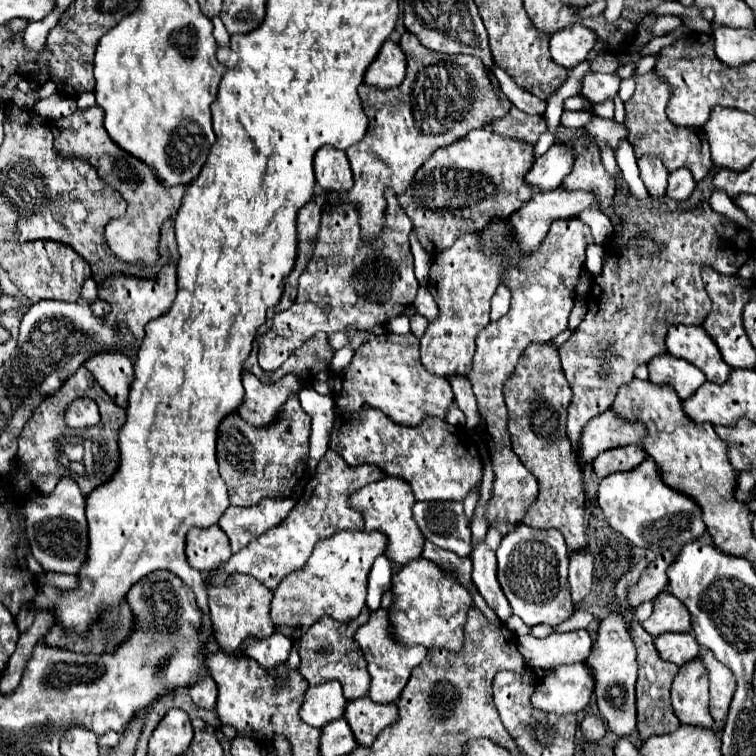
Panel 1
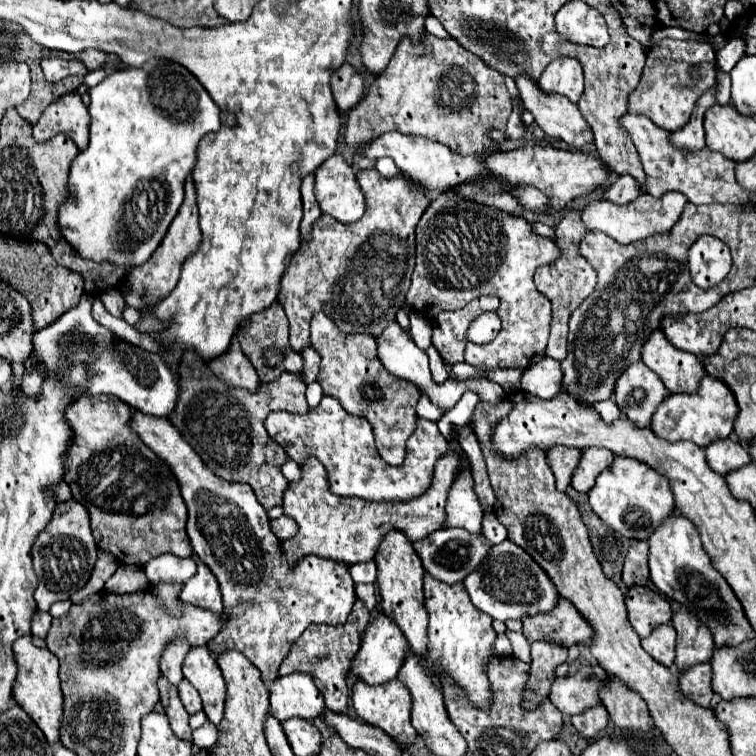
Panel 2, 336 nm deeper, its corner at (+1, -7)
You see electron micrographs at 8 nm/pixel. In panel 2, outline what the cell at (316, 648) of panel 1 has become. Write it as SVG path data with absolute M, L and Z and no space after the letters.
M355 601L353 611L347 619L345 625L309 625L305 629L305 633L291 645L289 655L285 657L285 661L279 667L279 677L289 675L289 673L307 673L313 677L317 689L323 693L325 697L325 705L327 709L335 711L335 713L343 713L349 705L349 687L347 687L347 673L351 669L351 661L355 659L355 653L359 651L361 645L361 637L365 633L369 625L369 611L365 609L363 601Z

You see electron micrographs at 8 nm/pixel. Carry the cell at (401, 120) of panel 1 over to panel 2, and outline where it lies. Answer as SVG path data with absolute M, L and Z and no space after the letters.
M427 37L419 45L413 45L411 41L403 39L397 45L397 51L389 61L387 69L375 77L373 85L369 87L369 93L359 101L359 105L355 105L347 113L343 137L347 147L355 155L363 155L363 147L367 147L369 141L389 131L399 131L405 135L421 135L431 141L439 141L459 155L479 155L487 151L493 143L489 131L491 129L505 131L509 115L511 115L511 97L505 89L503 75L495 73L495 69L491 69L489 65L483 65L479 57L467 53L467 49L457 45L455 39Z

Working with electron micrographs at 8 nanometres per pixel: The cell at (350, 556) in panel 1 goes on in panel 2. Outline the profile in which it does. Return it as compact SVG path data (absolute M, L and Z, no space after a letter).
M131 409L131 429L135 429L139 439L163 459L177 477L189 511L187 535L193 551L221 585L223 605L231 621L209 643L213 655L237 649L261 669L263 681L277 679L279 665L289 647L311 623L341 625L347 621L351 605L357 599L349 567L309 555L289 569L279 551L279 539L271 533L267 511L259 505L249 485L219 481L219 477L203 465L191 445L179 437L169 417L147 417L147 413Z

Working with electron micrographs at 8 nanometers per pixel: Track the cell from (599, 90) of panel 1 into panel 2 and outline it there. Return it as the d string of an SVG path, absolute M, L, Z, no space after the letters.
M625 113L619 123L623 123L623 129L629 133L631 141L635 143L639 157L643 161L643 169L647 173L645 191L653 197L661 197L667 191L679 191L683 193L691 203L741 203L747 201L751 195L739 187L735 181L735 161L727 159L725 155L713 153L707 147L699 153L681 153L673 149L669 143L669 133L657 125L653 125L645 115Z

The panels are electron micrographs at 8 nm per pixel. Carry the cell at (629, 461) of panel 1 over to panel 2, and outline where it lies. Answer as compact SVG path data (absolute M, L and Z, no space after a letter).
M599 447L583 449L583 457L573 473L573 479L571 479L571 487L581 493L591 491L599 473L605 471L613 463L613 459L615 459L615 455L607 449L599 449Z

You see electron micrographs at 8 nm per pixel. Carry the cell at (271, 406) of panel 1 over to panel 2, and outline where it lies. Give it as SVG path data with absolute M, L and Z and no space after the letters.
M233 339L231 349L229 349L225 355L209 361L207 365L209 365L209 369L211 369L225 385L243 387L243 389L247 389L247 391L251 391L251 393L255 393L255 389L259 389L259 383L261 383L261 381L259 381L259 375L255 373L251 361L243 355L237 339Z

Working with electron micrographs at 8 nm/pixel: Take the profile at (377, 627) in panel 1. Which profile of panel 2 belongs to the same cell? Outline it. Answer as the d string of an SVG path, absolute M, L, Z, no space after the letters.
M399 679L395 681L387 681L387 685L367 685L365 681L359 681L353 685L353 707L355 707L355 713L375 725L375 727L381 727L387 735L391 735L395 741L399 741L399 745L409 745L415 741L417 737L417 731L413 729L411 725L411 693L407 689L407 685L403 685Z

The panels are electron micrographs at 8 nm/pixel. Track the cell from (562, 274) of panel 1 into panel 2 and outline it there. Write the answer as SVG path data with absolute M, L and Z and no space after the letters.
M441 193L431 201L421 221L417 223L417 265L413 271L413 283L407 293L407 303L415 307L417 313L425 317L437 315L437 311L453 311L465 307L477 295L497 295L501 305L497 309L503 327L499 335L485 345L467 343L465 363L479 371L495 371L503 367L527 367L545 357L545 345L551 329L551 303L543 297L533 283L533 275L541 265L547 265L559 257L555 241L537 235L531 223L523 217L509 215L495 207L485 207L473 201L465 201L453 193Z

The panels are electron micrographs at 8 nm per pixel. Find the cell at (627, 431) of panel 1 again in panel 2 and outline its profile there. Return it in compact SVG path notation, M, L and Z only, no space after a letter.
M555 445L555 449L549 451L549 465L553 469L553 475L557 479L557 489L565 491L571 485L571 473L575 471L575 465L579 465L579 453L581 449L567 449L563 445Z

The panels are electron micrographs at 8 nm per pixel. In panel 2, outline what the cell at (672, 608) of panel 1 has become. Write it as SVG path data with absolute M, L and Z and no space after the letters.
M629 587L625 597L629 621L639 637L647 637L655 627L671 623L671 603L649 587Z

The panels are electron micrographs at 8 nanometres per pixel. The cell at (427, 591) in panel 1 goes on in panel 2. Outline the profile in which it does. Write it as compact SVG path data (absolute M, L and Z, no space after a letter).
M379 613L373 621L371 627L365 631L363 641L361 641L361 649L355 655L355 661L351 665L351 671L355 673L355 677L367 681L369 685L379 685L379 683L387 683L391 679L397 677L399 669L403 667L403 659L411 653L411 647L407 643L407 639L403 637L403 631L399 629L399 625L395 625L395 621L387 619L387 615Z

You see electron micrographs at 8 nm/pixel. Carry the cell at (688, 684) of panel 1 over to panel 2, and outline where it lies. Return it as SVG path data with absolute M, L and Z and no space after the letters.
M685 607L677 609L673 615L673 627L677 631L677 647L675 647L675 667L679 673L697 663L709 663L715 651L715 643L705 625L697 621Z

